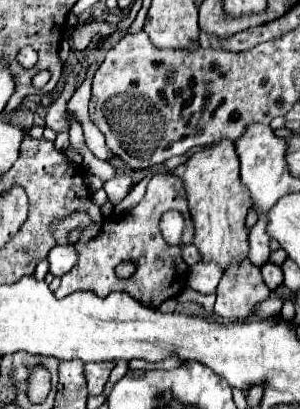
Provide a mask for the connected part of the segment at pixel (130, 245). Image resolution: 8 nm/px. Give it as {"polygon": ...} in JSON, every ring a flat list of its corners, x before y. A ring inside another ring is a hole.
{"polygon":[[155,174,147,184,147,192,141,198,141,202,133,210,129,210,123,218,107,218,101,224,93,224,87,214,73,212,53,222,51,232,57,244,67,244,67,232,71,232,73,228,77,226,85,228,81,240,77,242,79,262,69,274,61,276,61,286,55,290,55,296,65,298,77,290,89,290,101,298,105,298,109,292,127,292,129,296,133,296,135,300,139,300,149,308,159,308,163,300,177,296,185,286,187,264,181,258,181,246,173,248,165,244,161,236,159,220,167,210,177,210,183,214,185,228,183,228,181,244,189,244,193,240,193,220,189,216,183,182,171,174],[125,258,137,260,137,272,129,280,119,280,115,276,115,266]]}

